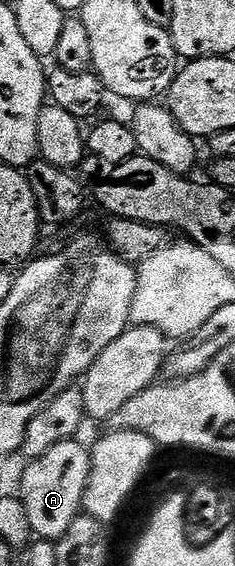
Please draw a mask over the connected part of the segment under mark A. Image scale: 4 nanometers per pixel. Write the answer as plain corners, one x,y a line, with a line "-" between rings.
72,439
57,443
57,447
49,447
45,455
36,461
27,461
24,466
17,496
25,503
32,534
44,541
58,542
81,515
85,487
89,483
91,450
79,439

